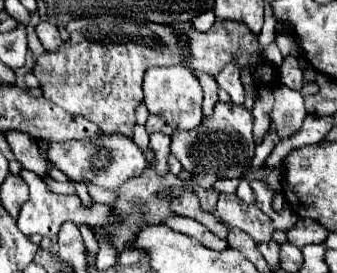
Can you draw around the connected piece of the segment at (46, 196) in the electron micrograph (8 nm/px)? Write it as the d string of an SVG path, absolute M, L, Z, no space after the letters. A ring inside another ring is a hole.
M21 171L19 173L25 183L29 185L29 199L21 205L21 211L19 211L19 217L17 217L17 227L21 227L21 231L25 235L33 235L33 233L39 233L43 237L53 237L59 233L59 227L65 223L65 221L73 221L73 223L87 223L87 225L115 225L115 223L121 223L123 217L115 215L113 207L111 205L99 205L99 203L93 203L91 209L85 209L81 205L81 199L75 197L75 195L57 195L53 193L47 183L31 173L31 171Z

